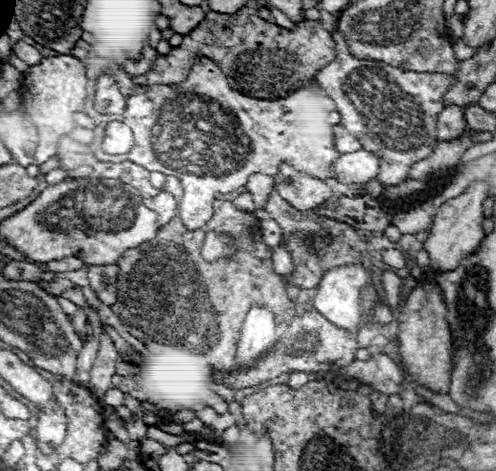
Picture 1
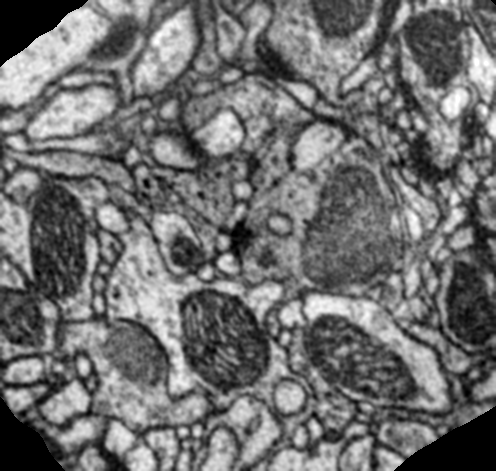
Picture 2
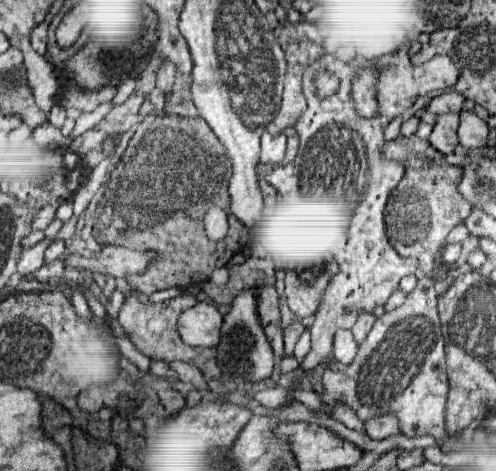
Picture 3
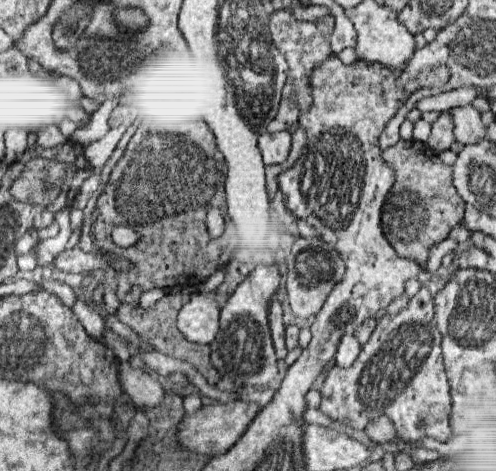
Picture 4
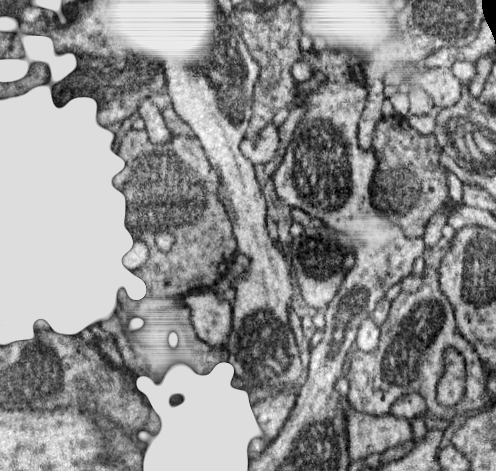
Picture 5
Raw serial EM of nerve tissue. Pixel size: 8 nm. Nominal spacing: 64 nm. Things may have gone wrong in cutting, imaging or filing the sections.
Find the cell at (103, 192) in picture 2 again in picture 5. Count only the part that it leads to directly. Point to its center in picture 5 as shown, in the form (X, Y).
(420, 326)

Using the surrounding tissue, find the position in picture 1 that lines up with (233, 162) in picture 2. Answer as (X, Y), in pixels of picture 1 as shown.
(307, 283)

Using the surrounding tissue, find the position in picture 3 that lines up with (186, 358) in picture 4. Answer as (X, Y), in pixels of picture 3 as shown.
(186, 358)

